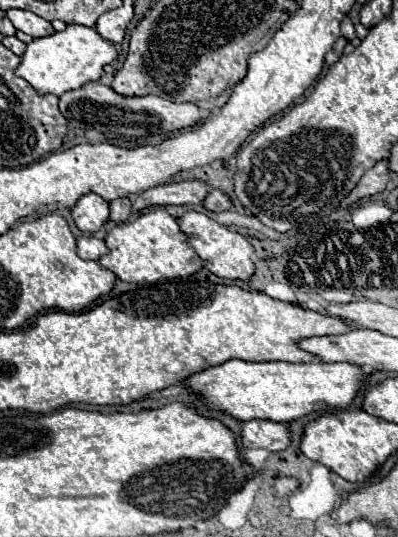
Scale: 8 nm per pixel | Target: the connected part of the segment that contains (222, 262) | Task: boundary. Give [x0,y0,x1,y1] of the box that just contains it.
[180,212,254,280]

